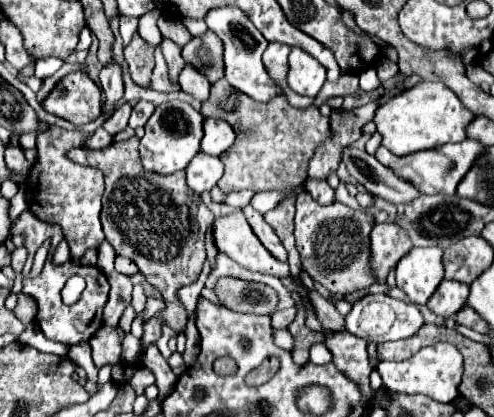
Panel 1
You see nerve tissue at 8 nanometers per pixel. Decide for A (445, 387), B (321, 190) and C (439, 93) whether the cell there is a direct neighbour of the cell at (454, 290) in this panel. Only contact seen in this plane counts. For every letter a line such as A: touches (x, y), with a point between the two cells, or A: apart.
A: apart
B: apart
C: apart

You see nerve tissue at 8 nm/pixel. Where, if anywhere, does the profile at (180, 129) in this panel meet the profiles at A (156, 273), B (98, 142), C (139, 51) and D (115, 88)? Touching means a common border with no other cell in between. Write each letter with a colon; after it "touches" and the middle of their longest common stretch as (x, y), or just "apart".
A: touches (152, 171)
B: apart
C: apart
D: apart

